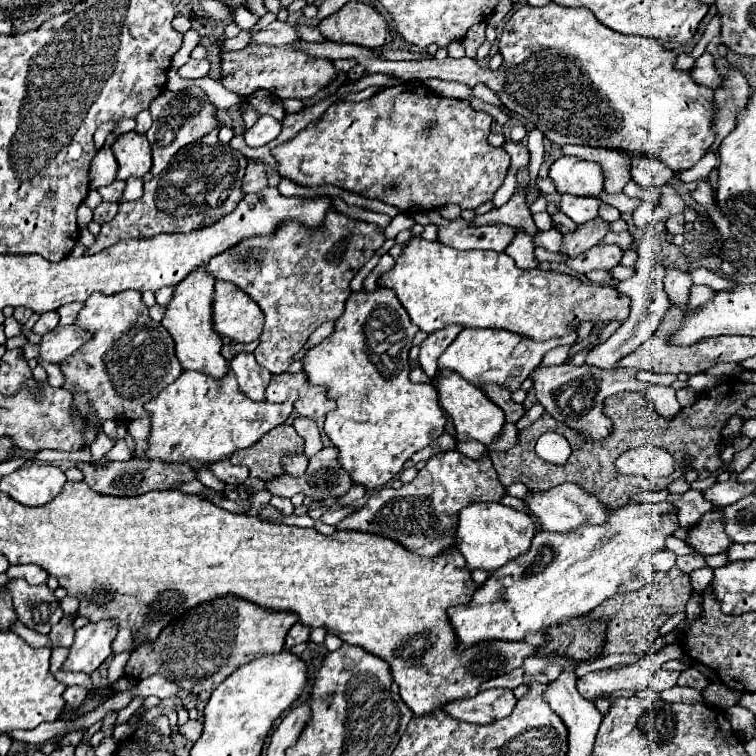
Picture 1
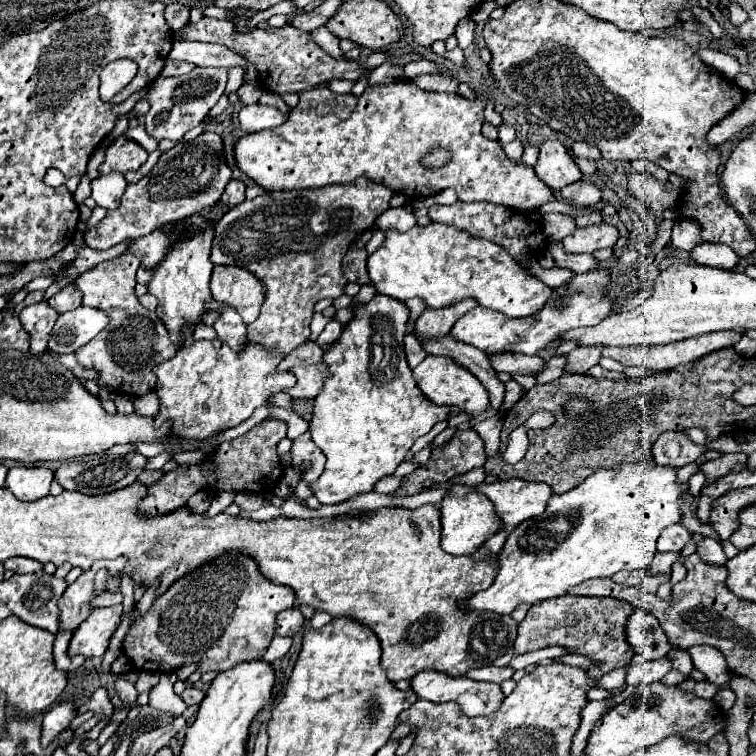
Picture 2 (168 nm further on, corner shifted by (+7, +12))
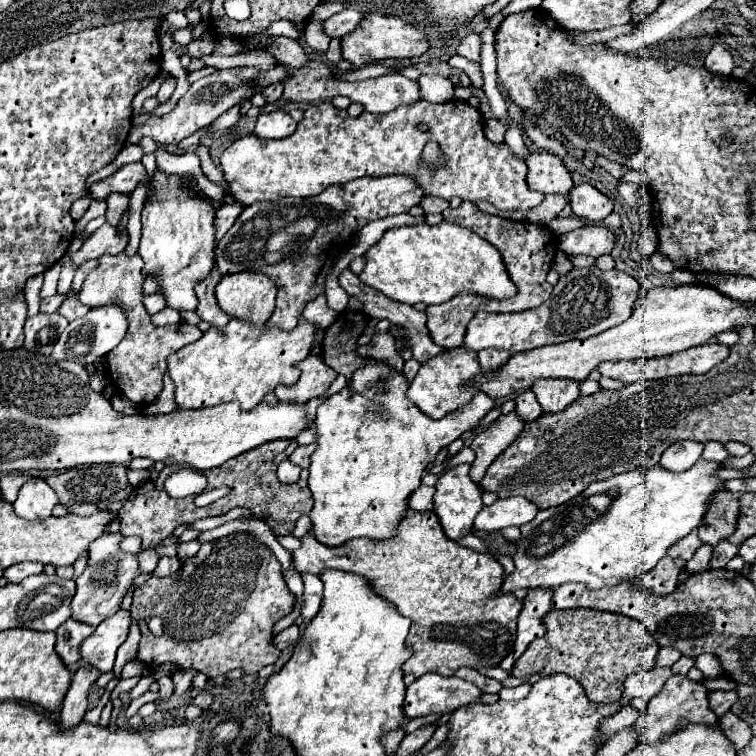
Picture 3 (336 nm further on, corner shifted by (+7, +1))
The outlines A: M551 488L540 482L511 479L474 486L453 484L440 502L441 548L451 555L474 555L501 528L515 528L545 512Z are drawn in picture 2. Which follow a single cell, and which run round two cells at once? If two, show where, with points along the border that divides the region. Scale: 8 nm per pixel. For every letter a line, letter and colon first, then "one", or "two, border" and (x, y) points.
A: two, border (475, 488), (481, 490), (490, 501), (494, 514), (504, 526)

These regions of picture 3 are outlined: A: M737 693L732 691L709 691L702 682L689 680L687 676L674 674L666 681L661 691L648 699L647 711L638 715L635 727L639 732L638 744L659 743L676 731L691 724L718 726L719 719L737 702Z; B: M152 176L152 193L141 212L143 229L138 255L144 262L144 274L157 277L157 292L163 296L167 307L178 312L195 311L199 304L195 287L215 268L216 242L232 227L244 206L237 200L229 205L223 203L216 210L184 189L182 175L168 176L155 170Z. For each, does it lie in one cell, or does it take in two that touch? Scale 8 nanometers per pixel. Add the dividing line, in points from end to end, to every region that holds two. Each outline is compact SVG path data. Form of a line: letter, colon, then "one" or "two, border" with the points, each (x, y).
A: two, border (709, 691), (707, 694), (708, 707), (720, 717)
B: two, border (216, 210), (213, 219), (213, 230), (217, 240)

